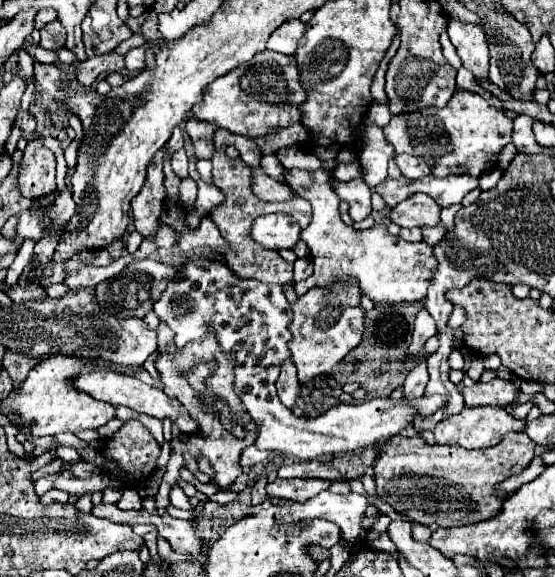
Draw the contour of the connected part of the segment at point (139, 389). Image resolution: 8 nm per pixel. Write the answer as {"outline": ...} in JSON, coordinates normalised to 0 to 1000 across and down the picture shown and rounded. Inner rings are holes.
{"outline":[[[168,645],[168,648],[150,648],[150,652],[139,652],[135,655],[135,672],[150,676],[153,683],[168,686],[171,693],[182,693],[182,697],[193,697],[193,700],[204,700],[204,704],[229,704],[236,711],[247,711],[254,718],[268,718],[283,728],[297,728],[305,724],[312,735],[319,735],[319,742],[341,756],[355,756],[359,752],[359,738],[348,724],[337,721],[337,711],[315,693],[315,690],[305,690],[294,676],[283,676],[261,662],[254,662],[250,655],[240,655],[240,652],[222,652],[222,648],[200,648],[200,645]]]}

